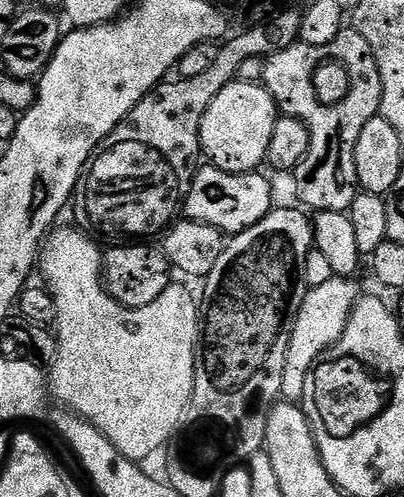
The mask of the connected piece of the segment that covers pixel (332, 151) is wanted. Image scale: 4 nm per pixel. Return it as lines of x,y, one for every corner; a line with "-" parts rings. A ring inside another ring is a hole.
350,26
328,46
308,46
299,42
269,57
265,64
260,80
273,94
279,111
285,116
300,118
310,131
308,154
296,173
301,203
307,209
314,208
315,213
345,213
360,191
356,174
356,141
360,138
360,130
364,130
368,121
382,111
380,66
376,66
372,46
364,42
357,28
-
327,61
343,64
351,78
350,93
338,105
323,105
314,90
313,78
317,68

